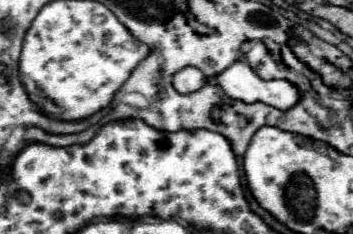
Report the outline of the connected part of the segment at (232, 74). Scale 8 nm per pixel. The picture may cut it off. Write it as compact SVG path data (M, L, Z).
M245 58L237 60L233 66L221 74L207 80L217 84L229 98L243 100L247 104L263 102L279 110L289 110L299 100L299 90L287 80L261 80L247 64Z

